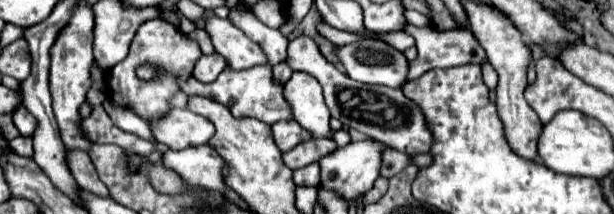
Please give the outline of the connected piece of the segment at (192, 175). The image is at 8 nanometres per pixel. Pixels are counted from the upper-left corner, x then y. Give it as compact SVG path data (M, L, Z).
M210 145L188 147L182 151L166 151L160 161L162 167L174 171L190 185L202 185L216 191L224 191L222 157Z

